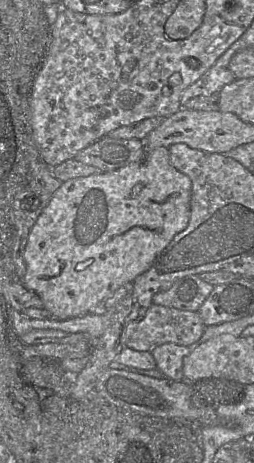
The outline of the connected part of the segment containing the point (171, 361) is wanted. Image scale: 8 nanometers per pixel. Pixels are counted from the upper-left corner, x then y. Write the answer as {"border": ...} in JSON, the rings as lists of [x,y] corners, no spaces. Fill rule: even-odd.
{"border":[[[165,343],[154,348],[151,353],[155,359],[156,368],[165,378],[183,381],[183,359],[190,354],[188,346]]]}

